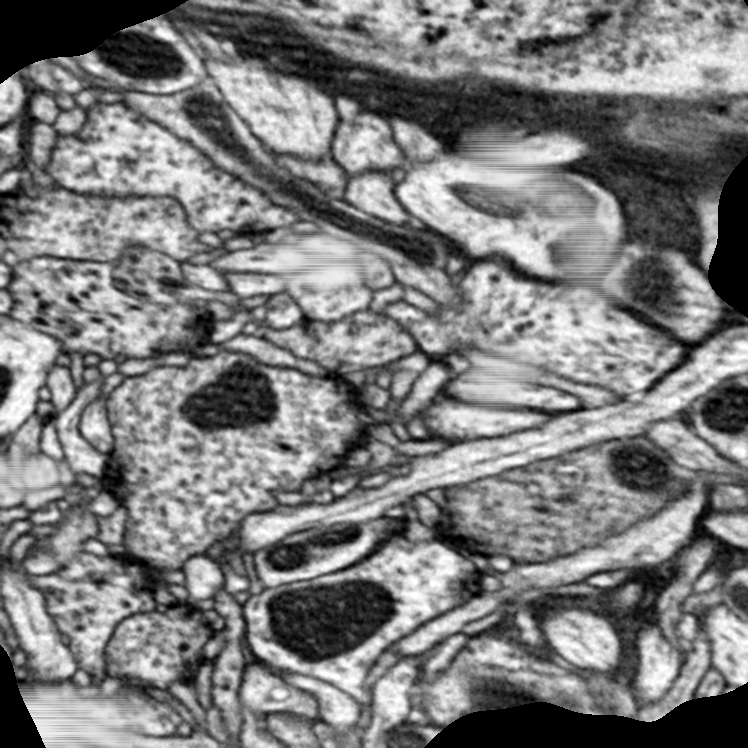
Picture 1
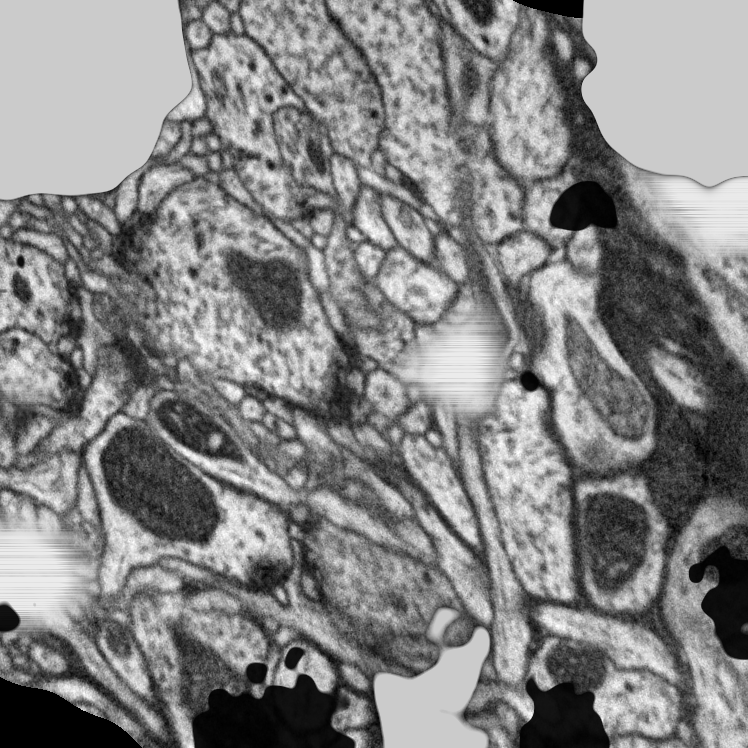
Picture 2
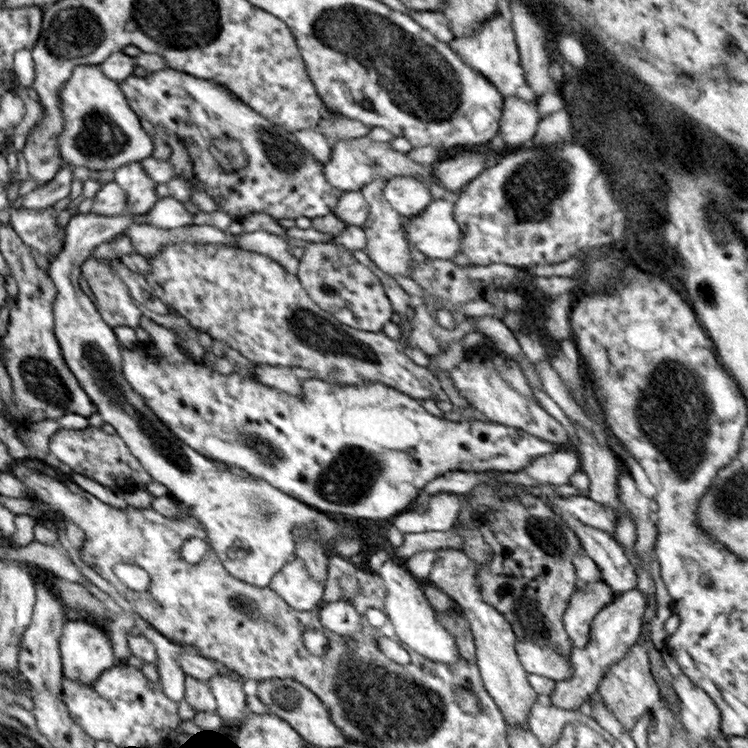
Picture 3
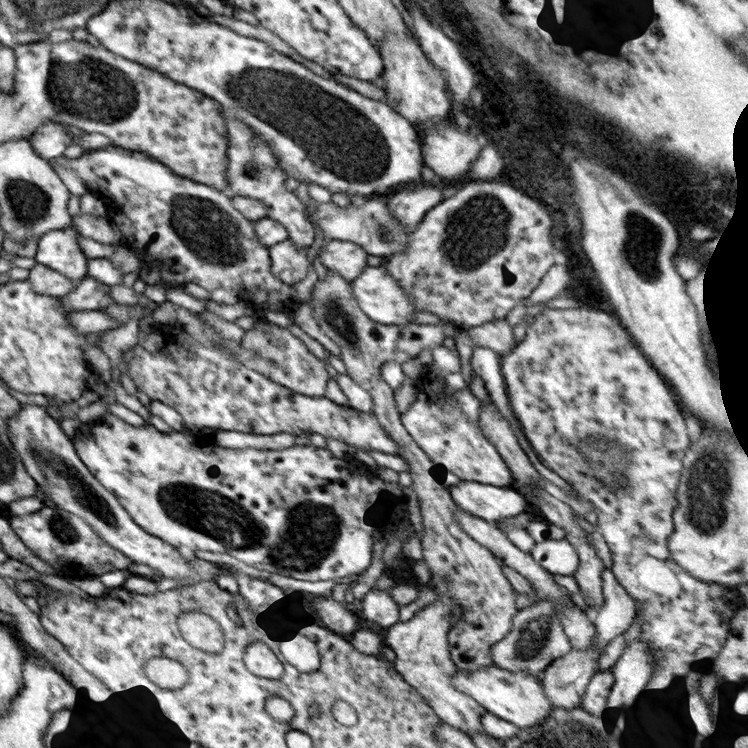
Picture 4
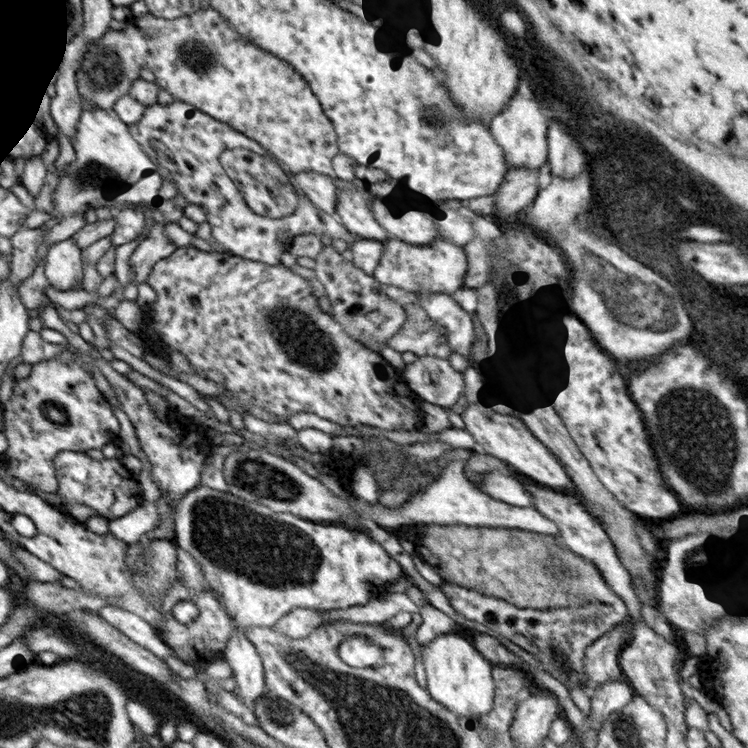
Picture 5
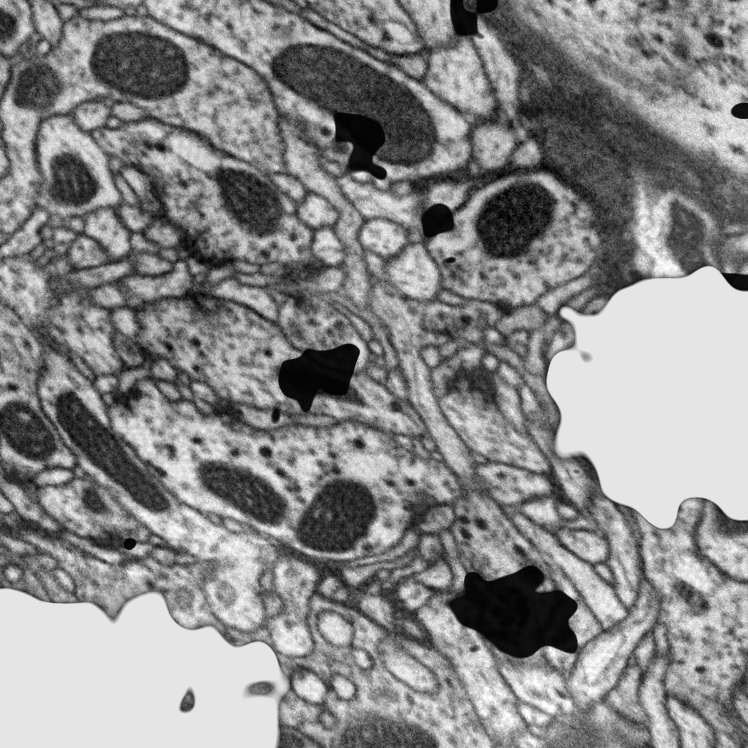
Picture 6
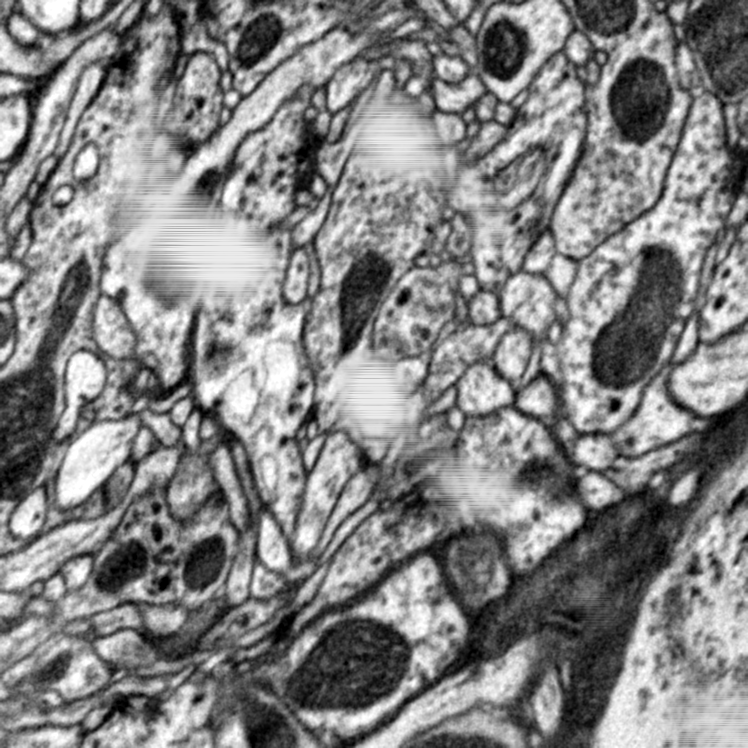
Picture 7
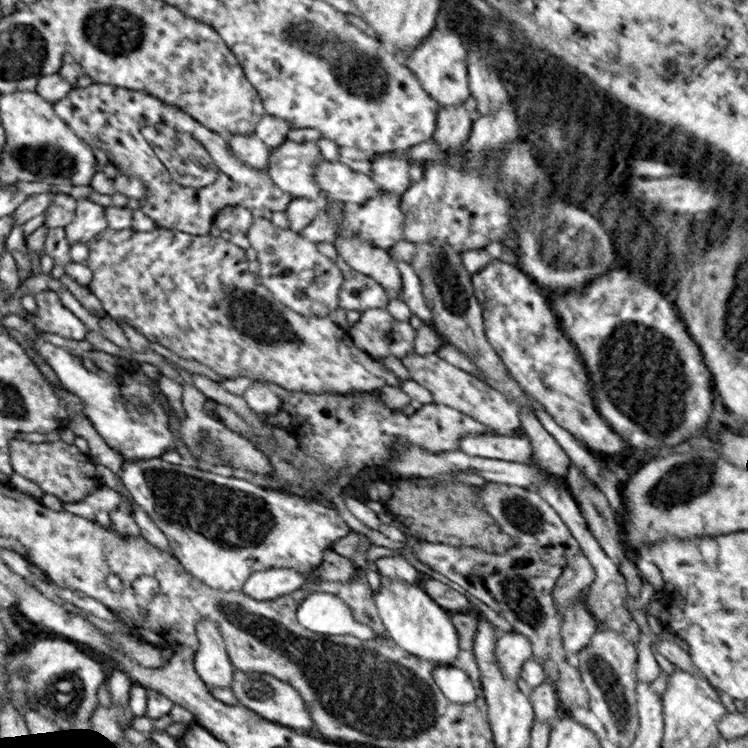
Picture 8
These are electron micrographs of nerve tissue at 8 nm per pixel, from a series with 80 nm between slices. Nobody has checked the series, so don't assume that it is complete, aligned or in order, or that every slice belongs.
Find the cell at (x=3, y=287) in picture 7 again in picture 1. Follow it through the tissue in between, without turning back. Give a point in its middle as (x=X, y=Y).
(x=332, y=628)

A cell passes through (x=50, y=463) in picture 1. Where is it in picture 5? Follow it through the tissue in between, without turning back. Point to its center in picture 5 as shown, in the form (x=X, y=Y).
(x=64, y=270)

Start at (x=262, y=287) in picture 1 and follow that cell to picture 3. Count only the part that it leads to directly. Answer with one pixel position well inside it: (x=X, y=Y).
(x=355, y=162)

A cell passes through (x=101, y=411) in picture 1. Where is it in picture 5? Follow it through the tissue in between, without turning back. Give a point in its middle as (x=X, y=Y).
(x=157, y=247)

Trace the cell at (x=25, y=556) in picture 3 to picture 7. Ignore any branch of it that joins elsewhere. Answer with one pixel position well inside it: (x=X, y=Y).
(x=88, y=86)

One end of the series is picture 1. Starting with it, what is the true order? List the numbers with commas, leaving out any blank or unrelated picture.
1, 2, 5, 8, 7, 3, 6, 4

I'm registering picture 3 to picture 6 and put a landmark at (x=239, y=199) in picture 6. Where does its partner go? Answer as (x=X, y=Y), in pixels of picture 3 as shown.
(x=267, y=153)

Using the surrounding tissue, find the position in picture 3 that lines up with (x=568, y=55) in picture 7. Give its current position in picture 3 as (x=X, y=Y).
(x=119, y=81)

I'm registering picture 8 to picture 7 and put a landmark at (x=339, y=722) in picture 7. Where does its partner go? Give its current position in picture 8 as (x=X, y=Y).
(x=697, y=401)

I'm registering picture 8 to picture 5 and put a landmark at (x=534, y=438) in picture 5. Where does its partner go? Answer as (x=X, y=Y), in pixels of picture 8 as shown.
(x=481, y=387)

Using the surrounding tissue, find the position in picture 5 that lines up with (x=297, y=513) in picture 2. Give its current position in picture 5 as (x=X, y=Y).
(x=392, y=523)

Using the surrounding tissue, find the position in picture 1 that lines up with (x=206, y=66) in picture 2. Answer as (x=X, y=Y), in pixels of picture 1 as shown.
(x=30, y=311)

